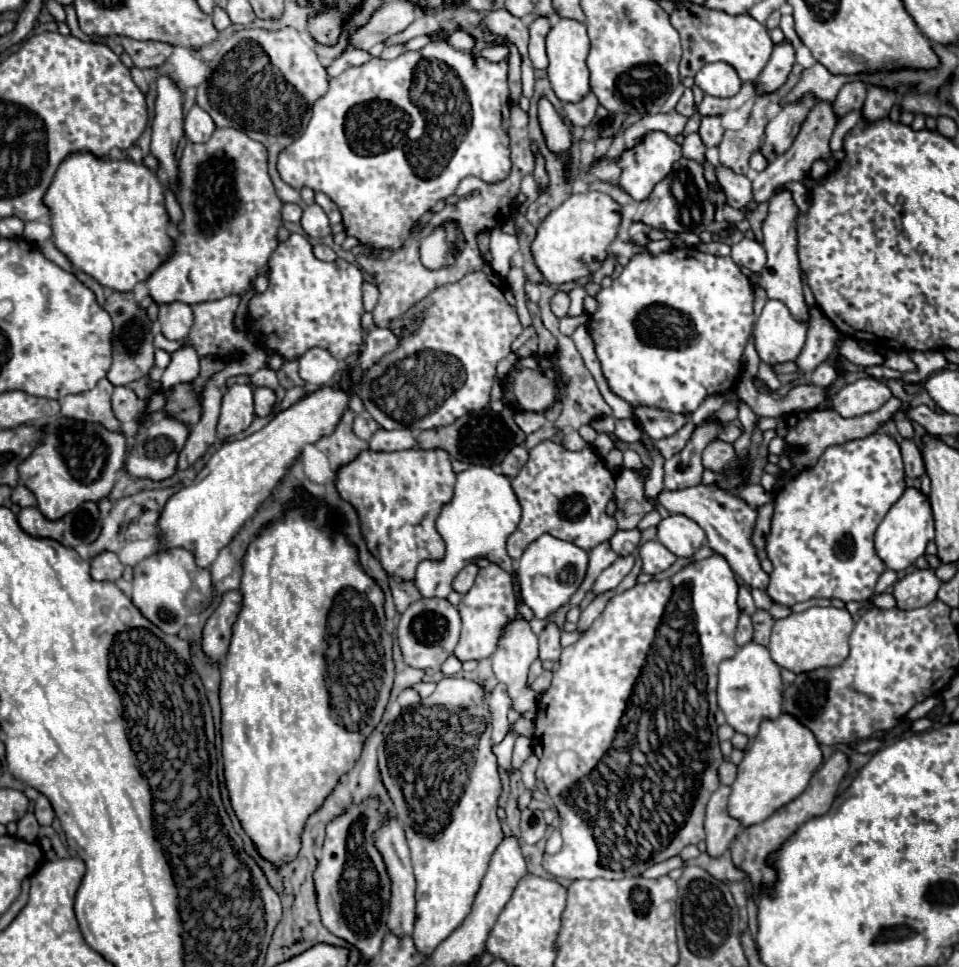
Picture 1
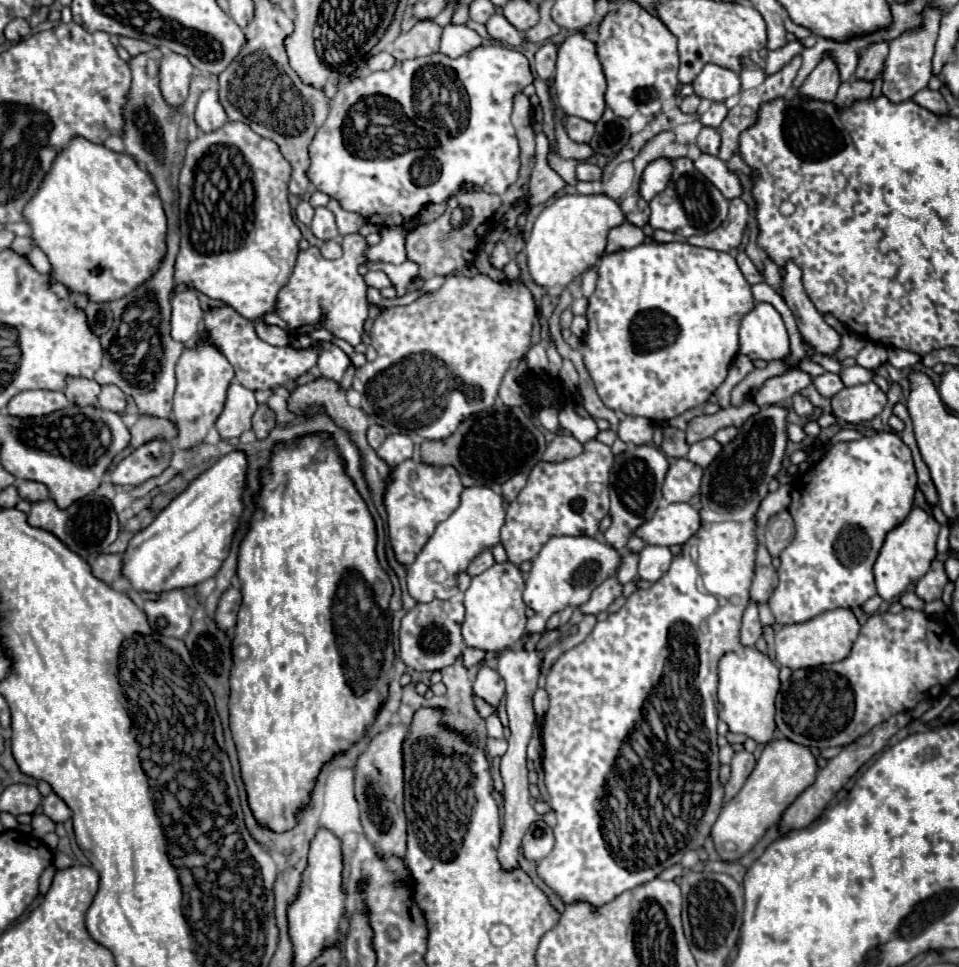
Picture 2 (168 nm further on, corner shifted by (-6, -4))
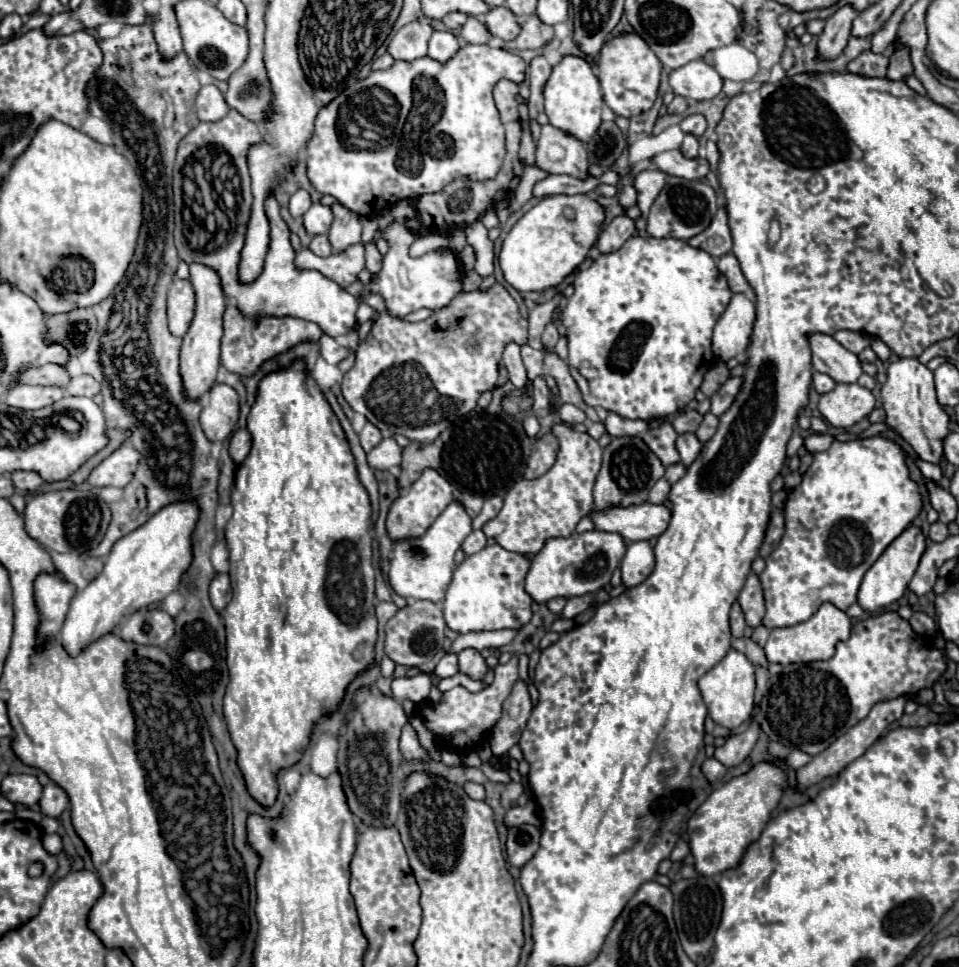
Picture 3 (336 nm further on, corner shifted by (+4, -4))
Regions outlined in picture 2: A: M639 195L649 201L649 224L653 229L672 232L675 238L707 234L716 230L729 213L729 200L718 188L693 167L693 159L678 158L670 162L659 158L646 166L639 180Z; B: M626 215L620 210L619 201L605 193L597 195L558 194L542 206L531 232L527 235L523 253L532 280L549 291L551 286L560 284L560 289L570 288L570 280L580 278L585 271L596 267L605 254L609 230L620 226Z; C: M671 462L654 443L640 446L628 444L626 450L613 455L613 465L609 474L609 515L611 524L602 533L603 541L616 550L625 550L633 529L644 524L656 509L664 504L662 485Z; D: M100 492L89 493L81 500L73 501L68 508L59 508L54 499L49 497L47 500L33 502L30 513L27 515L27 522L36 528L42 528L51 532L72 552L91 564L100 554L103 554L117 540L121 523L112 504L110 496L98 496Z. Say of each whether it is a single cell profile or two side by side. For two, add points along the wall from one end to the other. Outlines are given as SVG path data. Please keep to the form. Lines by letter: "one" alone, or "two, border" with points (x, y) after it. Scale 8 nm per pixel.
A: two, border (673, 162), (670, 178), (666, 186), (649, 201)
B: one
C: one
D: one

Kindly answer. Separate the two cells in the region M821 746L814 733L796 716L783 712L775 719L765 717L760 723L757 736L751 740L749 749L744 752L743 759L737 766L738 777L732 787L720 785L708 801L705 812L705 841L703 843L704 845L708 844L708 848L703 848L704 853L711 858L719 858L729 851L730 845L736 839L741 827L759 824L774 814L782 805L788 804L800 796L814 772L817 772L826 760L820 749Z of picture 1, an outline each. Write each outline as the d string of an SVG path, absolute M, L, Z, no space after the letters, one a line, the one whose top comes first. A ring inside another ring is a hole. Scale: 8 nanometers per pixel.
M783 712L775 719L765 717L760 723L757 736L751 740L749 749L744 752L743 759L737 766L738 777L732 784L728 801L730 816L737 818L741 827L759 824L774 814L782 805L788 804L788 802L800 796L806 789L814 772L817 772L826 760L820 749L821 746L814 733L802 724L796 716Z
M720 785L712 793L705 812L705 841L708 848L703 848L704 853L711 858L719 858L729 851L732 841L736 839L740 822L737 818L730 816L728 812L728 801L731 786Z

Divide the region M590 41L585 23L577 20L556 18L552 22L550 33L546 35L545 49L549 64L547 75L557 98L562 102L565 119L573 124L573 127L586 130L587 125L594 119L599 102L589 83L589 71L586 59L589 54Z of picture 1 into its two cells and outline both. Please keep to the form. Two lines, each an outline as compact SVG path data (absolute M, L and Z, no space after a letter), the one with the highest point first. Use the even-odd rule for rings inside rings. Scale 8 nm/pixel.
M556 18L552 22L550 33L546 35L545 39L545 49L549 61L547 75L554 93L562 103L579 102L588 92L591 92L586 64L589 48L590 41L585 23L565 18Z
M588 92L582 100L575 103L562 103L565 119L573 124L573 127L586 130L587 125L594 119L599 102L593 92Z

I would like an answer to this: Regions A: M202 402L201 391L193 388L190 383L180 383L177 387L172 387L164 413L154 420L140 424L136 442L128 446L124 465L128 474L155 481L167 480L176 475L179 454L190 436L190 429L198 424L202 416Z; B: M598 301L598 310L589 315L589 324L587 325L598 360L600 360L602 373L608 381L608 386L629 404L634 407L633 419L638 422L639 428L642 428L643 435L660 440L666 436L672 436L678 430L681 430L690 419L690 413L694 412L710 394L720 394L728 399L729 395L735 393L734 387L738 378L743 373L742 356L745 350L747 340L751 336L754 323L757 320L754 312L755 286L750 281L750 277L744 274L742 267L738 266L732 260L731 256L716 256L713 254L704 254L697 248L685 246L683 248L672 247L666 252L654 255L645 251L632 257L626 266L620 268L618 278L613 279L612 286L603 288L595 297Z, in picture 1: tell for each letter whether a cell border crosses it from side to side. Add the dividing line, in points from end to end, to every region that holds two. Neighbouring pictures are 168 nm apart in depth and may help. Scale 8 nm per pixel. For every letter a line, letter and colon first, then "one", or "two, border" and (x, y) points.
A: two, border (164, 412), (176, 416), (190, 427)
B: two, border (634, 407), (638, 403), (644, 403), (676, 413), (684, 412), (688, 415)

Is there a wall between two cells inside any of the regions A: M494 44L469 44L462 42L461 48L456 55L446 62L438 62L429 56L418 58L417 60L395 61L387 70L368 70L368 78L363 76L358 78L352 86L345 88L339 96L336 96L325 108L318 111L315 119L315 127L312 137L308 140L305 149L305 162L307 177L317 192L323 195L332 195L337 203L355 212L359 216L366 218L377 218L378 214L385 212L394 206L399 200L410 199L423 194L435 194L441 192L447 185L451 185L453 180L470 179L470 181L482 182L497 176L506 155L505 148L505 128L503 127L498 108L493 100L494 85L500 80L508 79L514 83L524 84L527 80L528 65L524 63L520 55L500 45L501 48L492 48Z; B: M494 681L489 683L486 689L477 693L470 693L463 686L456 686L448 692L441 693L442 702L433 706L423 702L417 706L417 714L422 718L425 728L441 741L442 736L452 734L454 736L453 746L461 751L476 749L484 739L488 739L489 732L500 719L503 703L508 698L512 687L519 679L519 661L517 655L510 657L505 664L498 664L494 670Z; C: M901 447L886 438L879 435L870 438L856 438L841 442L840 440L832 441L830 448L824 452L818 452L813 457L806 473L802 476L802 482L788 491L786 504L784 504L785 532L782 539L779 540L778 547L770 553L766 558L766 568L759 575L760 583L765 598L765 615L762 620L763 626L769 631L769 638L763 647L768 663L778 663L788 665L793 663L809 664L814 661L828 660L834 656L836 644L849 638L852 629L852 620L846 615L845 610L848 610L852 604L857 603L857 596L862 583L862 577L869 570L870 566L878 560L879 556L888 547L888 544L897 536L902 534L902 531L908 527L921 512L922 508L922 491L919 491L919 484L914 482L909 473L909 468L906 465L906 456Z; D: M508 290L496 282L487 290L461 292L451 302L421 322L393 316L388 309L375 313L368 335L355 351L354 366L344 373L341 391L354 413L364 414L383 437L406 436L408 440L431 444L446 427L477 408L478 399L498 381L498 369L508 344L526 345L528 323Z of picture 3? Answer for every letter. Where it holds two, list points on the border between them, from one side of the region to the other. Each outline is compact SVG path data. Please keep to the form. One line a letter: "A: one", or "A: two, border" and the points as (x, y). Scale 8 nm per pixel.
A: one
B: one
C: two, border (844, 611), (833, 603), (826, 601), (804, 621), (793, 625), (774, 627), (769, 631)
D: one

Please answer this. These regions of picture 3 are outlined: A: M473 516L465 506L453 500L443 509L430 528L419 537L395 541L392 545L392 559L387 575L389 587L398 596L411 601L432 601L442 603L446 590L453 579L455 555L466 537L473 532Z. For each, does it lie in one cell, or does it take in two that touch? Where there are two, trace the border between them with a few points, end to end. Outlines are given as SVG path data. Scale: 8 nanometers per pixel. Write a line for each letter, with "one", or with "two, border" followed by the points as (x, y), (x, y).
A: one

